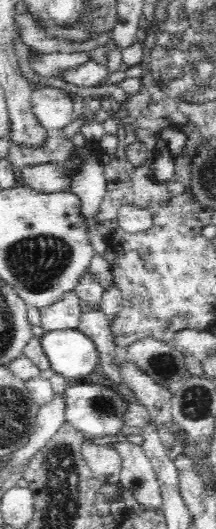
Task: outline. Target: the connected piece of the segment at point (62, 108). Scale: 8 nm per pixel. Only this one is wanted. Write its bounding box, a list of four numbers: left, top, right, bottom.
[31,86,74,133]

